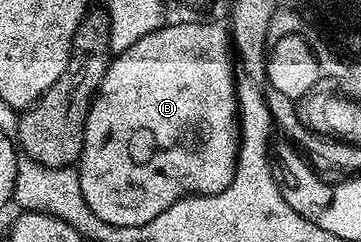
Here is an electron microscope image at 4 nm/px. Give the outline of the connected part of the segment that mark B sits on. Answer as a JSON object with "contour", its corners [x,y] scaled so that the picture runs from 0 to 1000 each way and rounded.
{"contour":[[[496,91],[488,107],[457,99],[443,124],[413,132],[413,149],[391,149],[380,182],[368,182],[346,215],[319,223],[305,244],[291,314],[280,331],[263,409],[252,421],[252,455],[241,467],[241,508],[230,550],[230,624],[213,674],[224,793],[235,810],[235,843],[271,901],[316,934],[399,934],[504,818],[532,802],[598,802],[651,740],[651,694],[662,678],[662,413],[651,388],[657,343],[657,273],[640,260],[645,169],[626,103],[604,107],[596,91]]]}

